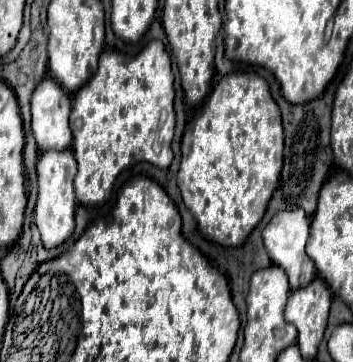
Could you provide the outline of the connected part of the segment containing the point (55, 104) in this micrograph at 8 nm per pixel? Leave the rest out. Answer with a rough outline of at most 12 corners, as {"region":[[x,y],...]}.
{"region":[[51,77],[31,95],[41,151],[71,147],[71,97]]}

